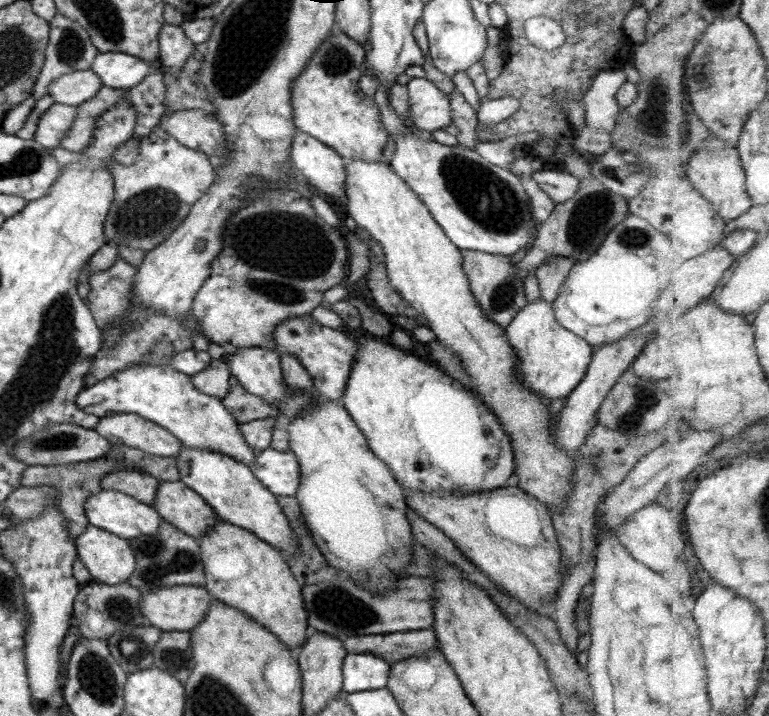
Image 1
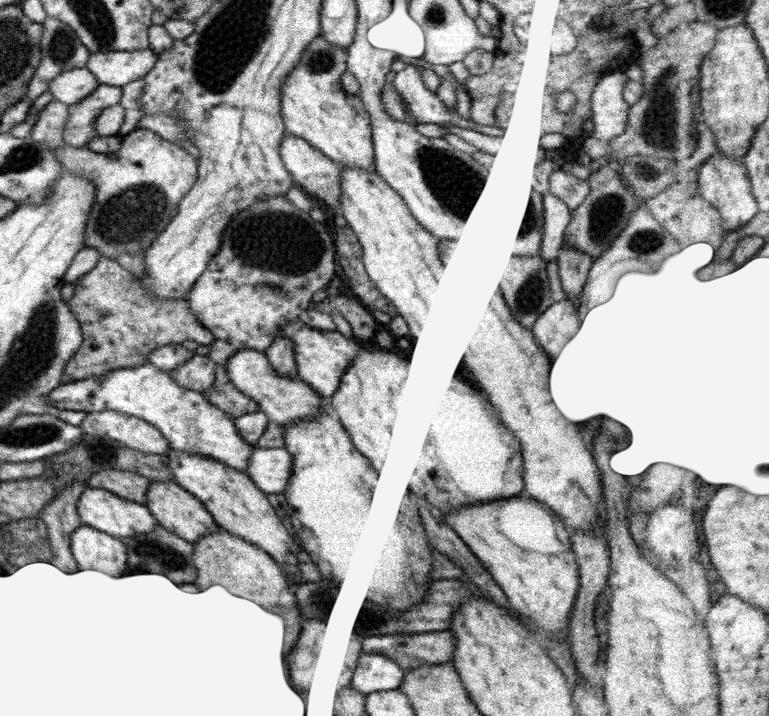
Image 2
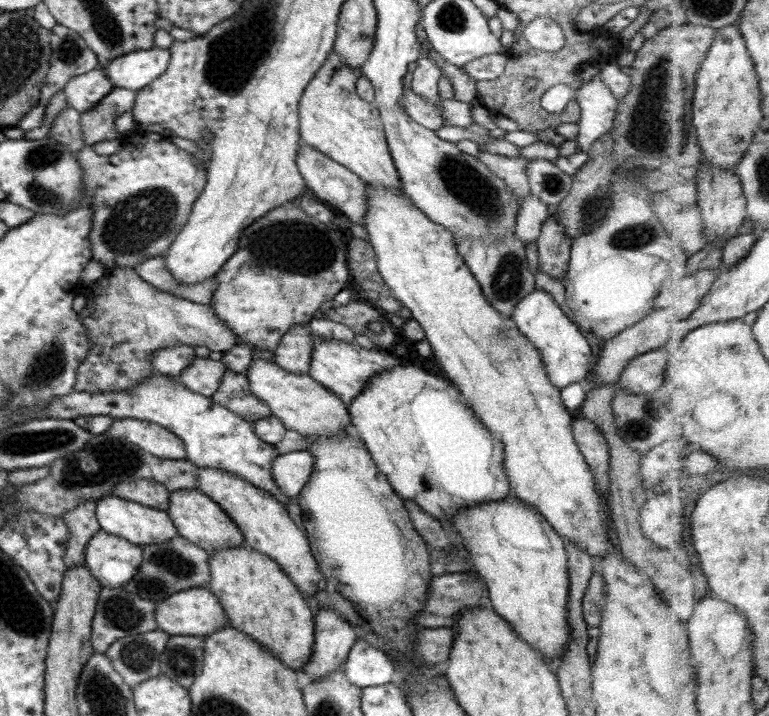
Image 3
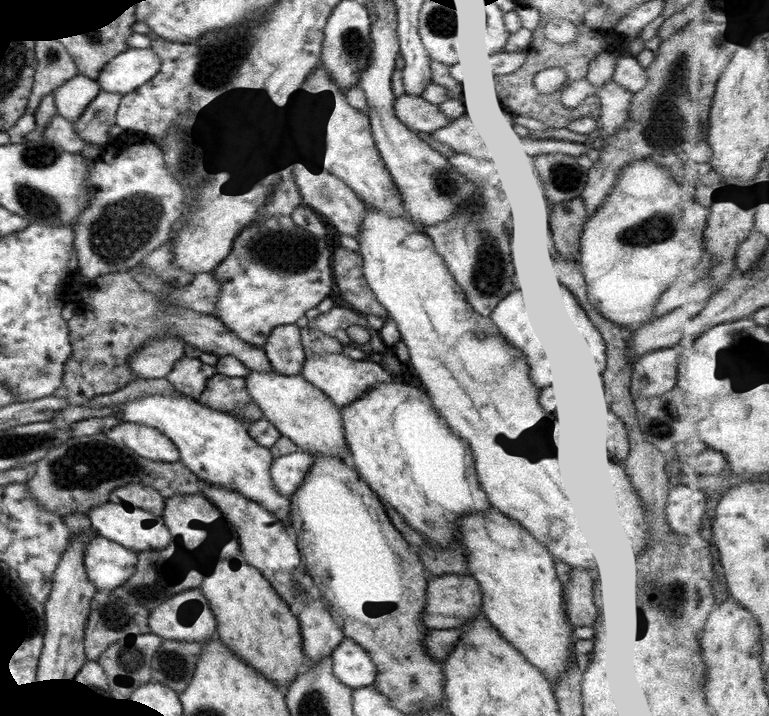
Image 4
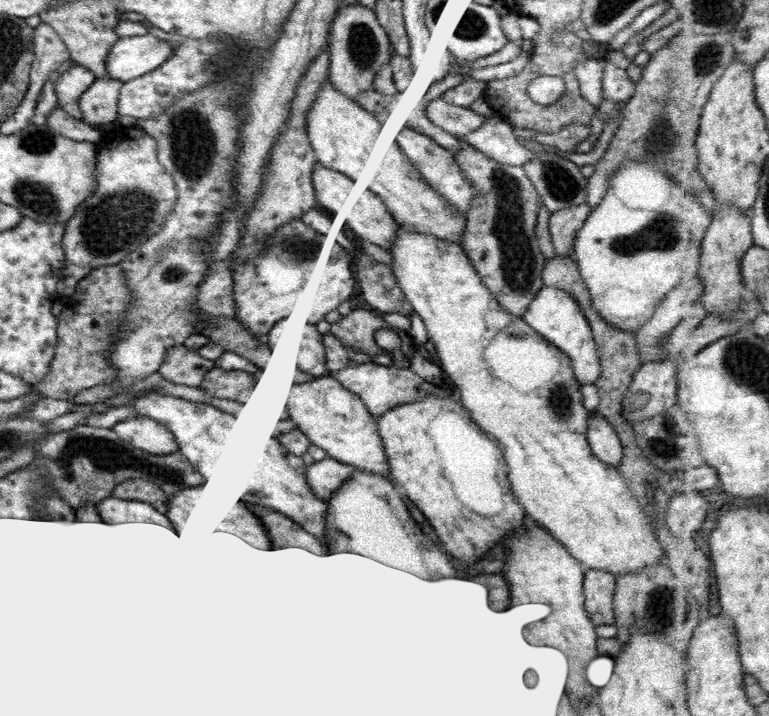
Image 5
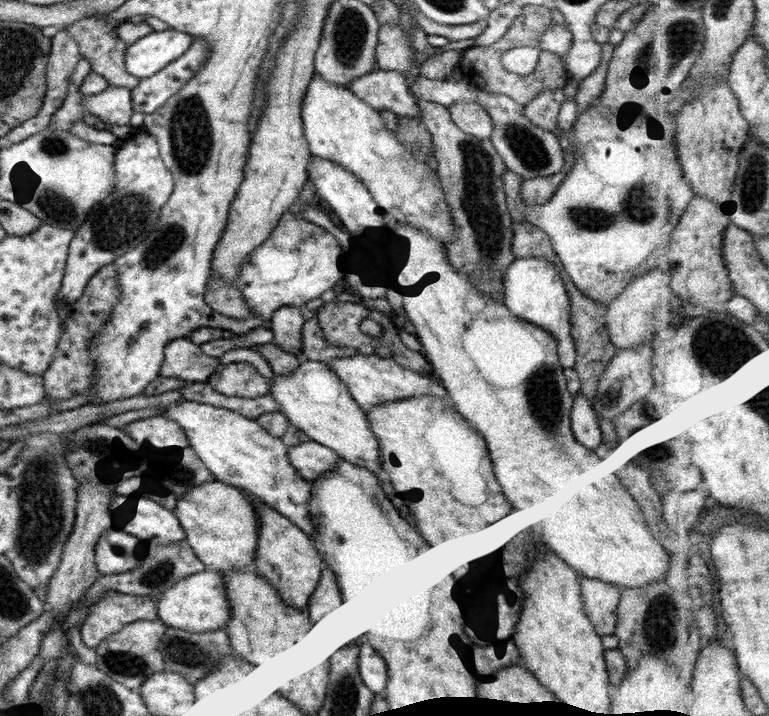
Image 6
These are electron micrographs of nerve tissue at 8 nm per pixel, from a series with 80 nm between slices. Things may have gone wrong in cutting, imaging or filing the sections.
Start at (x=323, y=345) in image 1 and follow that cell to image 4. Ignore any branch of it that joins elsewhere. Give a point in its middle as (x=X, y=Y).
(x=343, y=380)

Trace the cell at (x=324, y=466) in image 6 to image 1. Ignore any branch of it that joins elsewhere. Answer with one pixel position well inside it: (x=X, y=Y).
(x=279, y=472)

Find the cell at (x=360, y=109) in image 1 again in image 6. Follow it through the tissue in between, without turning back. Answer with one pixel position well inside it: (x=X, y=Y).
(x=336, y=125)

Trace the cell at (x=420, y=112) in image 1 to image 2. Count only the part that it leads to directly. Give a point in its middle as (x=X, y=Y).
(x=425, y=107)

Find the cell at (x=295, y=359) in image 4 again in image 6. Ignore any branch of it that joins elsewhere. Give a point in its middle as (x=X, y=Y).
(x=286, y=323)

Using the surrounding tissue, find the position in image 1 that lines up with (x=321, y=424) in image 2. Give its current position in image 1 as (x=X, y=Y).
(x=334, y=428)

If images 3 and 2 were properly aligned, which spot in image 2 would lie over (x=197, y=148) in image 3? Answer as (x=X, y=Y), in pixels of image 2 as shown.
(x=186, y=145)

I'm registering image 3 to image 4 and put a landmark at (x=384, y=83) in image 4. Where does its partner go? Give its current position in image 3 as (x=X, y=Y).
(x=395, y=80)

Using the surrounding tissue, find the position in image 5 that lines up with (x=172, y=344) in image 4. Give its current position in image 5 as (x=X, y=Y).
(x=170, y=336)

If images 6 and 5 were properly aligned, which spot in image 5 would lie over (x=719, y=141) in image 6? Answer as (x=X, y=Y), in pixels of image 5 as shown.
(x=743, y=165)

